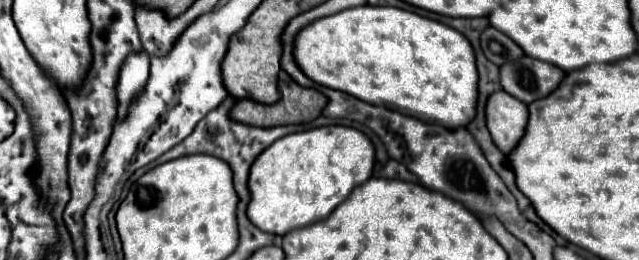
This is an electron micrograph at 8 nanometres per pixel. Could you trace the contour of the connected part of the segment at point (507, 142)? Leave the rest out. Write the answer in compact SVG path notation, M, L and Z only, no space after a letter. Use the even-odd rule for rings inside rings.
M494 93L486 105L488 129L504 155L510 155L526 133L528 105L504 93Z

